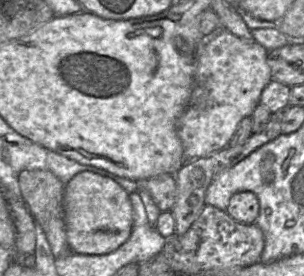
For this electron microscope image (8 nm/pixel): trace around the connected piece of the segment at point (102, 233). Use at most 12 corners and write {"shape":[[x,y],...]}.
{"shape":[[87,171],[64,186],[68,243],[109,254],[127,241],[126,190]]}

